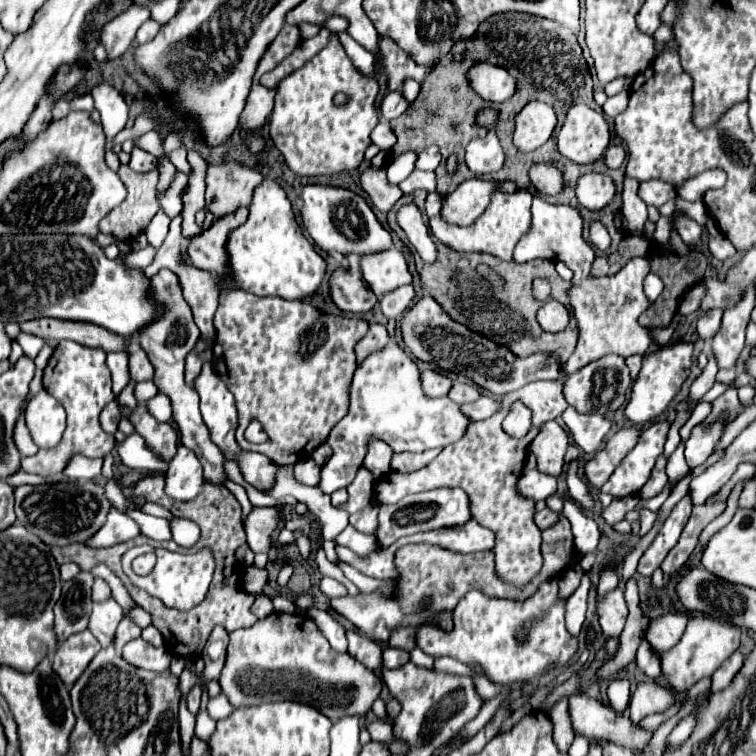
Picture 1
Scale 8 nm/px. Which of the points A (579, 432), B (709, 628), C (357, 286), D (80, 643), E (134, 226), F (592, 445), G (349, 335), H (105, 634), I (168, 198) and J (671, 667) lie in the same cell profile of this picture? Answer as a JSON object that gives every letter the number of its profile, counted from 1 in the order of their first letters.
{"A":1,"B":2,"C":3,"D":4,"E":5,"F":1,"G":6,"H":7,"I":8,"J":2}

